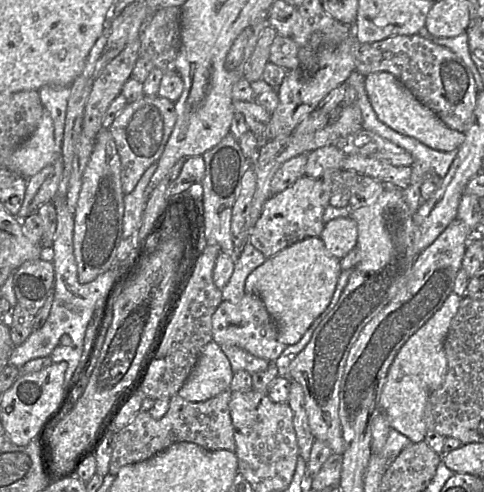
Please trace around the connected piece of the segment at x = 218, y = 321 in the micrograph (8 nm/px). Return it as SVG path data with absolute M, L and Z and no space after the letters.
M244 294L236 301L222 301L212 316L212 337L216 343L238 346L250 354L276 361L287 347L278 340L278 328L263 301L252 294Z

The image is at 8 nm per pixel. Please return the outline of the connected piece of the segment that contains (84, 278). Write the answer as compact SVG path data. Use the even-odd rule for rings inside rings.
M103 128L96 136L93 151L83 171L74 211L72 246L78 281L82 284L93 281L120 261L117 254L124 231L124 196L116 144L109 130Z

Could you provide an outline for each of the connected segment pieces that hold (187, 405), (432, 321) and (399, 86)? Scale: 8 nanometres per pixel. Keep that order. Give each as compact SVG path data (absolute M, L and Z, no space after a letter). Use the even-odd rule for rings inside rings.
M227 390L204 402L190 402L179 395L174 395L170 398L169 410L160 419L152 418L148 411L140 411L126 426L115 432L108 474L116 475L122 467L145 461L178 442L195 443L210 451L234 451L236 447L234 427L229 410L231 393Z
M451 293L441 308L401 347L393 360L380 396L380 407L391 428L409 438L412 443L424 440L428 431L425 409L429 395L443 383L447 373L444 342L462 297Z
M389 72L369 74L365 77L365 89L379 120L393 130L441 152L458 150L464 142L465 133L449 128L434 111L417 100L393 74Z

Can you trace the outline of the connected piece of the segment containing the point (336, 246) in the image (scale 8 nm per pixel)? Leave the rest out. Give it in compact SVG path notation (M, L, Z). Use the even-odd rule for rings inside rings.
M350 216L336 218L325 224L319 237L328 252L341 260L357 244L357 224Z

